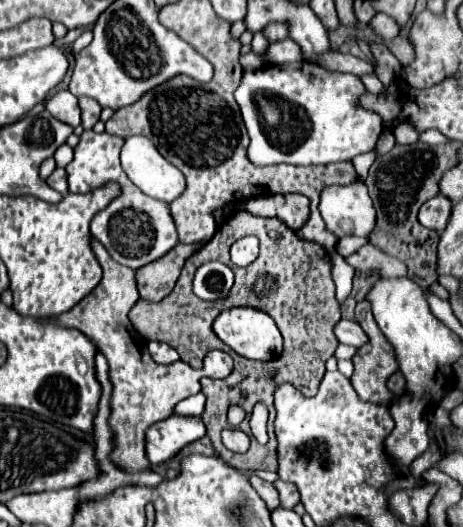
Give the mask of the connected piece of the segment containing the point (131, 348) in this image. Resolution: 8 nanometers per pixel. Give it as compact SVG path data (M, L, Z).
M94 237L90 239L90 245L104 269L102 281L72 311L54 317L54 323L84 333L108 361L108 375L112 383L108 425L112 429L112 443L114 443L110 461L124 473L150 471L152 465L146 457L146 447L144 447L146 429L172 415L174 405L178 401L200 393L202 373L192 369L184 361L176 361L170 365L158 365L152 361L146 347L146 339L140 337L140 333L136 333L136 329L128 319L128 311L138 301L134 269L116 263L108 255L108 251L100 245L100 241L96 241Z

